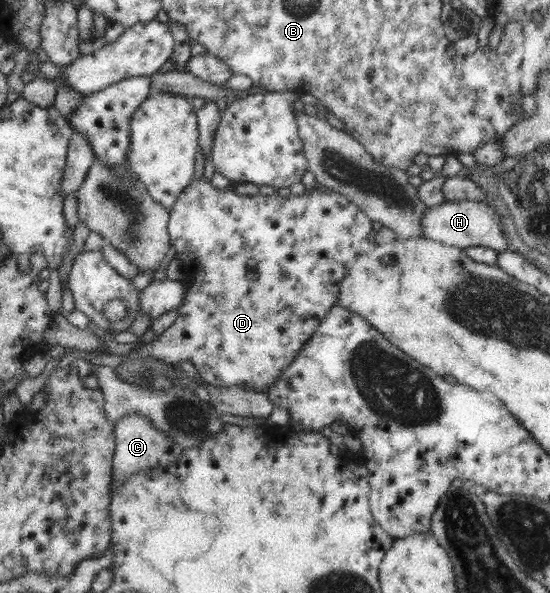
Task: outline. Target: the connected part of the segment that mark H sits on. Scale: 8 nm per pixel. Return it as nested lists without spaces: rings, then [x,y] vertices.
[[[445,200],[441,205],[428,207],[422,214],[423,238],[456,248],[481,246],[494,249],[496,252],[507,250],[507,242],[501,230],[501,218],[495,208],[485,201]]]

